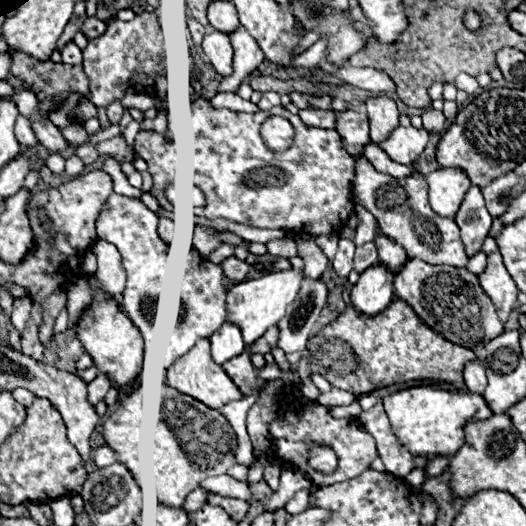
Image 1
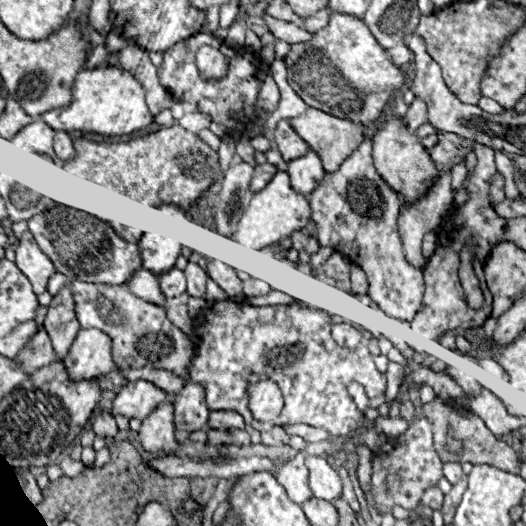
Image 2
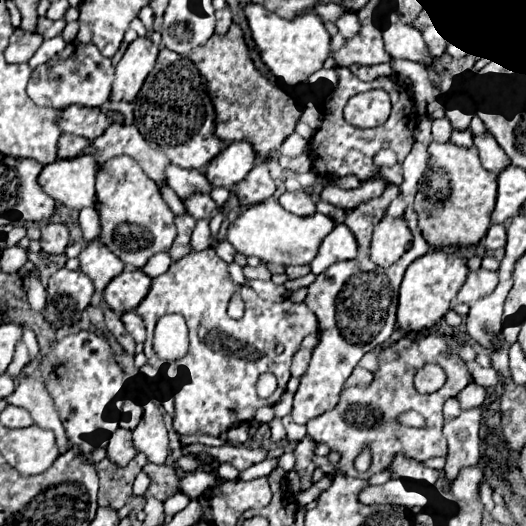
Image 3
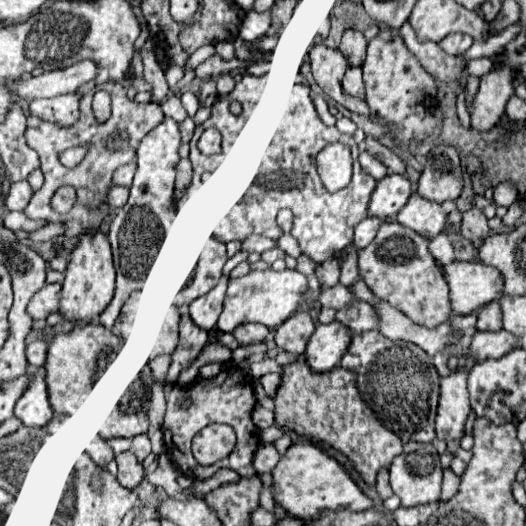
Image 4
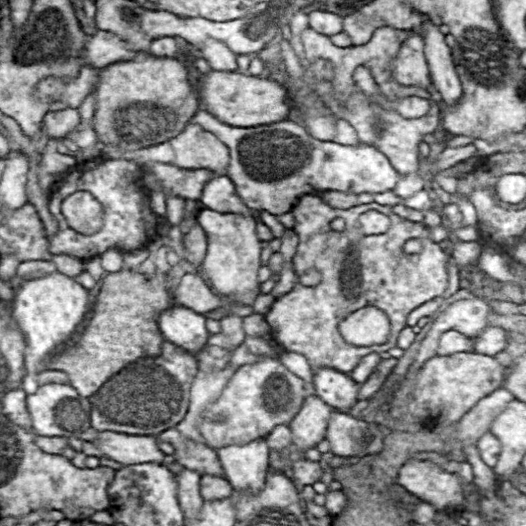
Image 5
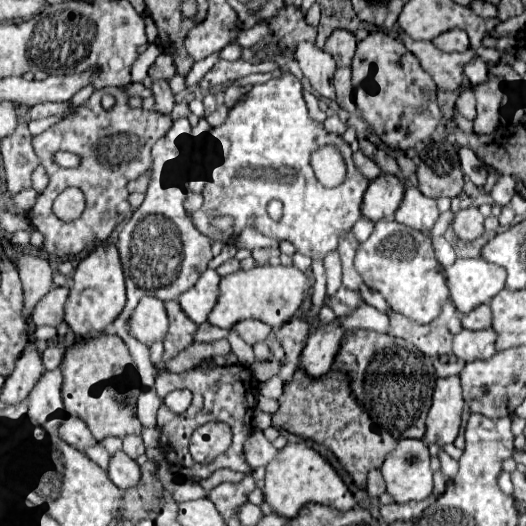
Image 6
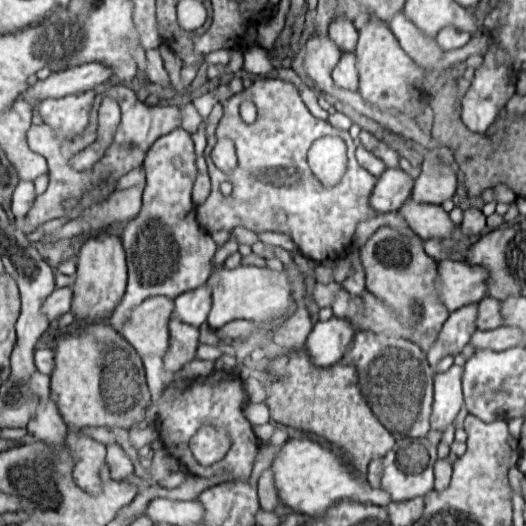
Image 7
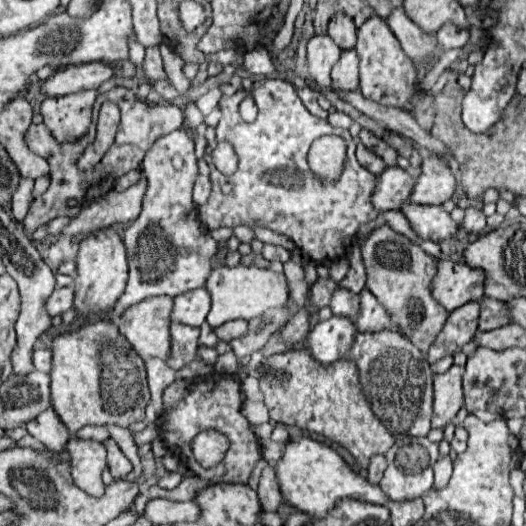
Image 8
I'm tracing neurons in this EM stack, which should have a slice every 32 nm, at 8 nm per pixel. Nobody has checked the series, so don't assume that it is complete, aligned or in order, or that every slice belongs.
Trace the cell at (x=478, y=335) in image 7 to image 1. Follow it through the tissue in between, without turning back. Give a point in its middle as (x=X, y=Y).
(x=525, y=204)

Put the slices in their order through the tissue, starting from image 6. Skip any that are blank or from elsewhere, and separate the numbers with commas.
6, 3, 4, 5, 7, 8, 2, 1

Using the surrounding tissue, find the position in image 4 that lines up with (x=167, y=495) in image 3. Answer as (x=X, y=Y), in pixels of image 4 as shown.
(x=273, y=7)

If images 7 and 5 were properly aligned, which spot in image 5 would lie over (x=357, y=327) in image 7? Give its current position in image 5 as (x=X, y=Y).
(x=200, y=358)

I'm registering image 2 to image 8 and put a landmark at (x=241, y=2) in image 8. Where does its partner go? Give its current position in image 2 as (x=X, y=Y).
(x=419, y=481)

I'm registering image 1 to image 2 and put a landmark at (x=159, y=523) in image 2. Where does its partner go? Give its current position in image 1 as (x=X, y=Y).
(x=379, y=23)

